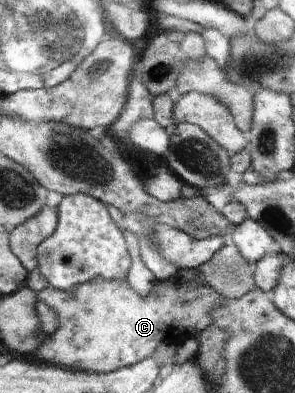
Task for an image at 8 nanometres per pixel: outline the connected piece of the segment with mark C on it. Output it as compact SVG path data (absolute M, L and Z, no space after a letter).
M96 277L79 284L71 290L58 290L46 287L37 293L37 301L45 302L59 317L55 332L46 335L45 343L34 355L27 359L55 364L71 371L108 374L119 368L132 366L145 358L151 358L161 344L179 346L185 340L193 338L214 323L212 308L220 301L218 294L209 284L199 284L197 280L184 280L170 277L168 280L155 280L146 297L137 294L126 281L108 280Z

